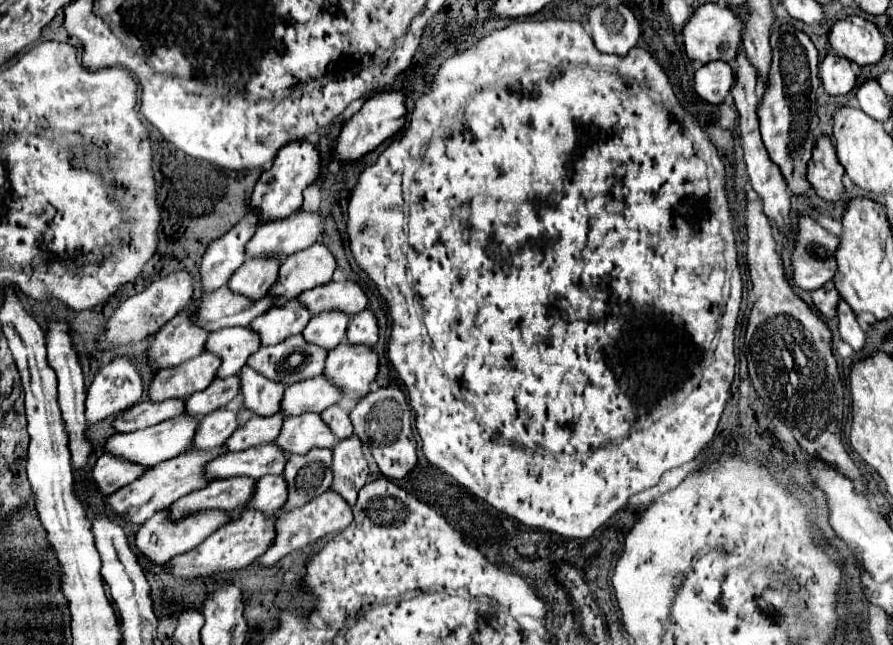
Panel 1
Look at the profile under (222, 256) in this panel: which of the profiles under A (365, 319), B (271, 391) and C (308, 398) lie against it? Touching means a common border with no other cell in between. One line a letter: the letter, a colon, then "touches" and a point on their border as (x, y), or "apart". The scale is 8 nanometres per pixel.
A: apart
B: apart
C: apart

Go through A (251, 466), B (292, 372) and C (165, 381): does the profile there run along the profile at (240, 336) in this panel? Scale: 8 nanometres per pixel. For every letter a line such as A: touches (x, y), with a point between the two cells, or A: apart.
A: apart
B: touches (251, 355)
C: touches (216, 357)

